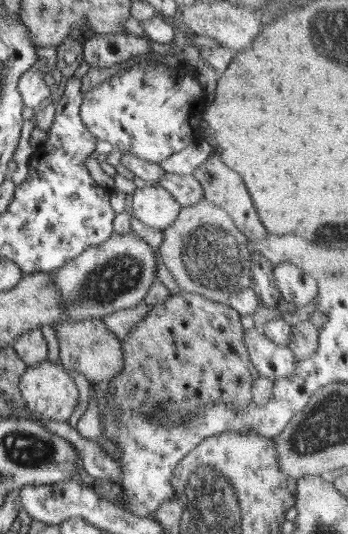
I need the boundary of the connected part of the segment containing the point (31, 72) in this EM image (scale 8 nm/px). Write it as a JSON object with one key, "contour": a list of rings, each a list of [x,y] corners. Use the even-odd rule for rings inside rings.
{"contour":[[[34,66],[19,77],[17,91],[19,91],[21,97],[23,97],[25,106],[38,110],[50,101],[52,94],[50,87],[46,85],[43,79],[44,75],[45,70],[37,69],[37,67]]]}

